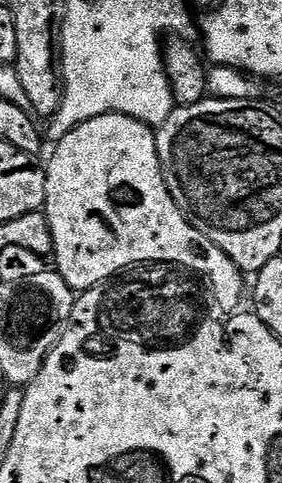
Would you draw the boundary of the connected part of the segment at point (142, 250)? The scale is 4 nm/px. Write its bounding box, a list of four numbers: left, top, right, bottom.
[42,113,246,312]

